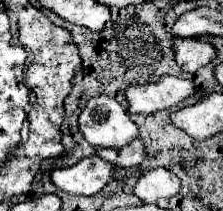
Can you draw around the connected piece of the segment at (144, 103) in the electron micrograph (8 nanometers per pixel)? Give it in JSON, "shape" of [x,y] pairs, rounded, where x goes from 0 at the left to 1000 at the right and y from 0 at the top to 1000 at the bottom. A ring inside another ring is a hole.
{"shape":[[[726,365],[700,393],[673,403],[619,403],[565,422],[565,469],[583,488],[583,536],[637,536],[682,545],[700,526],[762,517],[825,469],[861,460],[879,441],[879,403],[852,374],[816,365]]]}

